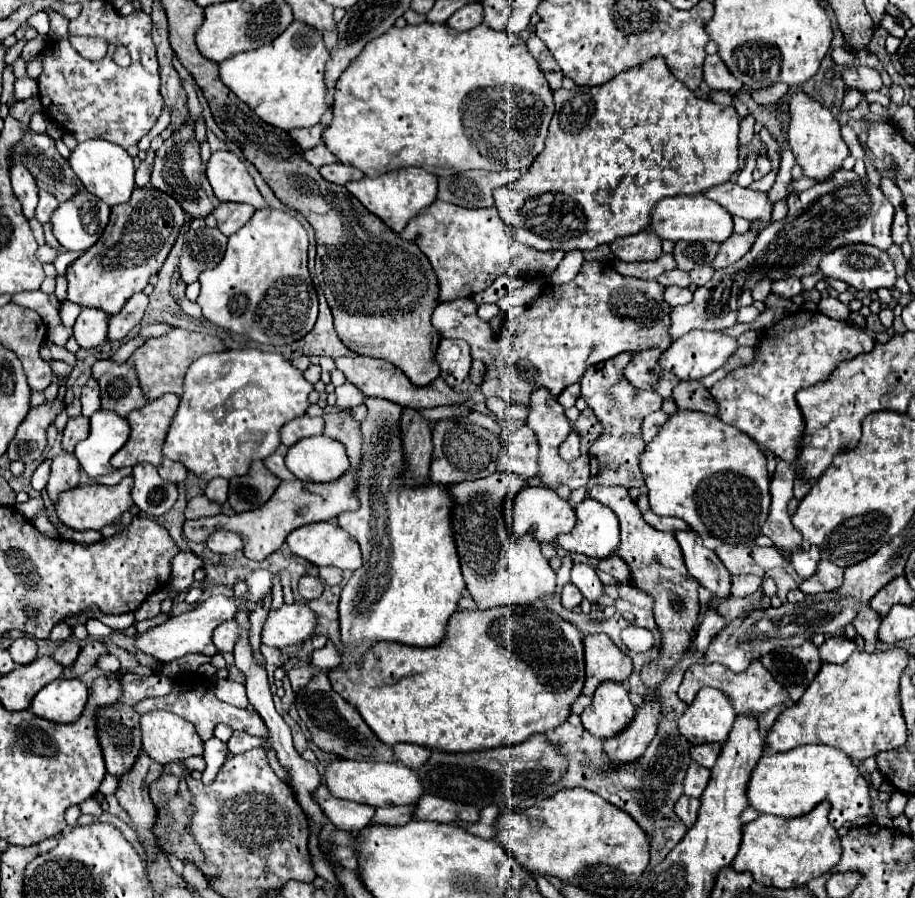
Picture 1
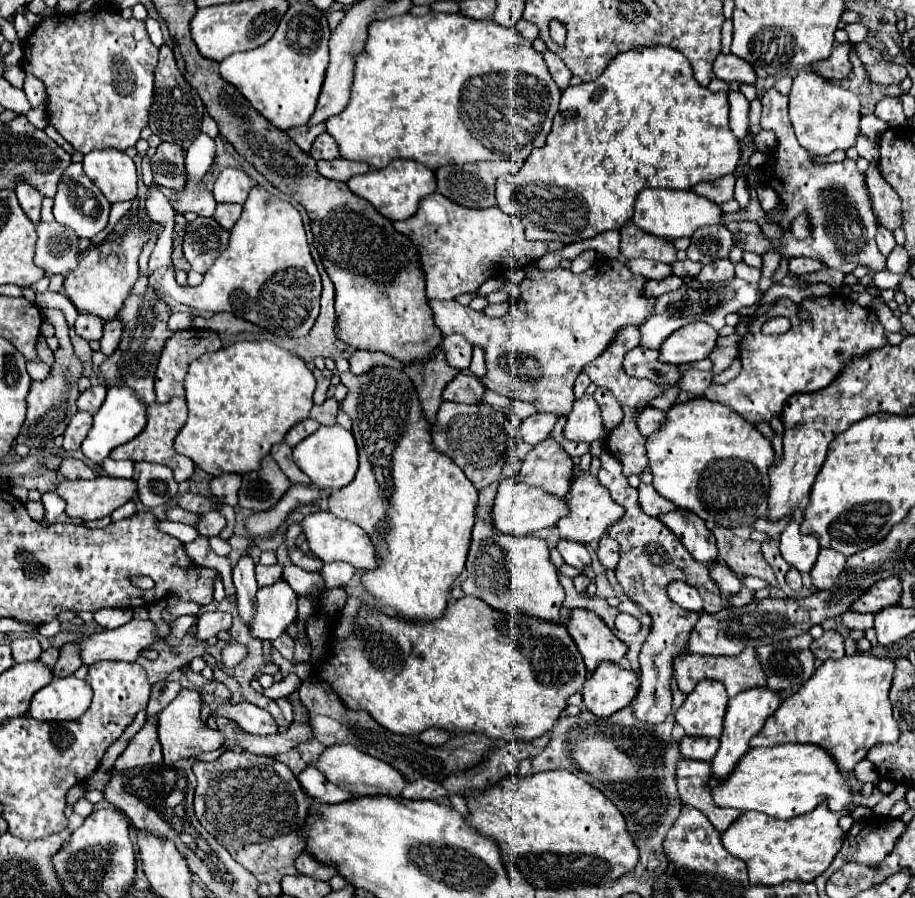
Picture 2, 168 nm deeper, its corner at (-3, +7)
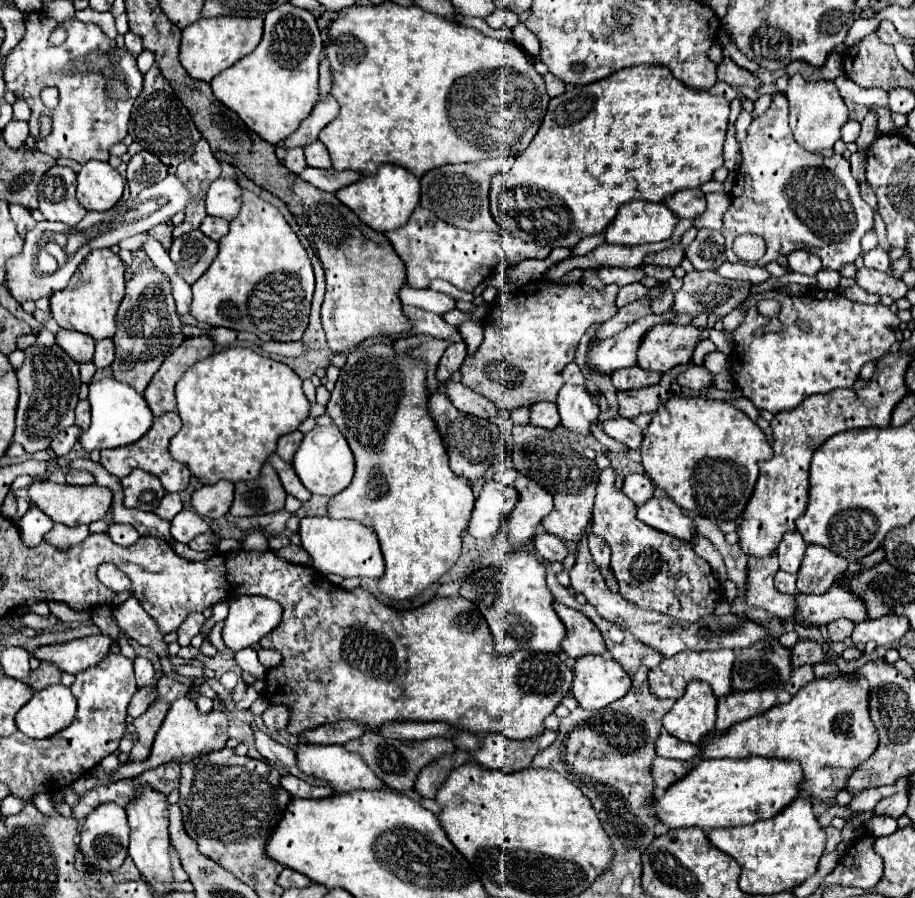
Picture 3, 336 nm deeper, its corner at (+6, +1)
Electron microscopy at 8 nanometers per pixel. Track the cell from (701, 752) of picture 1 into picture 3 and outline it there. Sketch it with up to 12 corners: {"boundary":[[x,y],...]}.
{"boundary":[[660,734],[656,754],[674,760],[696,760],[702,748]]}

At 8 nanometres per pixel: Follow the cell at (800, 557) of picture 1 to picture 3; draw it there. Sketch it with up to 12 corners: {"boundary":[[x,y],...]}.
{"boundary":[[788,532],[776,550],[780,570],[796,574],[806,554],[800,532]]}

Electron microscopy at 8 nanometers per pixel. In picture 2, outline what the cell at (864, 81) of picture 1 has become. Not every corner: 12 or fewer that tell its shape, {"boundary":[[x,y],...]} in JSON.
{"boundary":[[839,44],[829,60],[813,64],[827,80],[841,80],[851,72],[851,44]]}

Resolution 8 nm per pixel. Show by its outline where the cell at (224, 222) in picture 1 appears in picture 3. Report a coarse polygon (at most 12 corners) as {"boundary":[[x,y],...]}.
{"boundary":[[206,216],[200,230],[212,240],[228,232],[228,222]]}

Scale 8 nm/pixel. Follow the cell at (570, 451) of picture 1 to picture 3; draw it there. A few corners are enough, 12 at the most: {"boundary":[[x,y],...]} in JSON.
{"boundary":[[564,384],[560,428],[592,434],[600,408],[584,386]]}

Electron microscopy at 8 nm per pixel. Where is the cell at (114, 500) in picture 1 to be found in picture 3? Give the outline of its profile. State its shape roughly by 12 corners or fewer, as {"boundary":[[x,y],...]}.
{"boundary":[[48,480],[28,488],[30,502],[66,526],[102,520],[112,506],[104,486]]}

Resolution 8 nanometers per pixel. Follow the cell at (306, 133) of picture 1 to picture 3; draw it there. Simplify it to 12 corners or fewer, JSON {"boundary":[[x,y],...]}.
{"boundary":[[276,144],[278,160],[294,174],[306,168],[304,148]]}

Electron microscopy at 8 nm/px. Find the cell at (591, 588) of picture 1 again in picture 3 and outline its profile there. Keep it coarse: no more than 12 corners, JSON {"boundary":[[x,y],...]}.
{"boundary":[[546,532],[534,536],[534,548],[546,562],[562,562],[568,546]]}

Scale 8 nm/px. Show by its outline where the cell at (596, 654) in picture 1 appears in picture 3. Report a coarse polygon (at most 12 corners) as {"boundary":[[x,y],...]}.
{"boundary":[[554,604],[570,660],[606,654],[600,630],[578,610]]}

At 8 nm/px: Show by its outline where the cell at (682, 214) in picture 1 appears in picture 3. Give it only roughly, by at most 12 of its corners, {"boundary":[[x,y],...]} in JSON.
{"boundary":[[628,202],[608,244],[664,242],[676,214],[664,202]]}

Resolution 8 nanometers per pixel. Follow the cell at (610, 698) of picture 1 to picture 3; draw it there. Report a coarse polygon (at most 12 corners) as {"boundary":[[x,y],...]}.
{"boundary":[[606,656],[572,664],[572,694],[600,710],[630,690],[630,676]]}

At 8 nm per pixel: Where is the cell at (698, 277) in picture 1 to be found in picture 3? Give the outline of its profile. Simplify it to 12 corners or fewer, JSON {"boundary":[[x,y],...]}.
{"boundary":[[644,266],[644,272],[658,282],[666,282],[674,272],[664,266]]}

